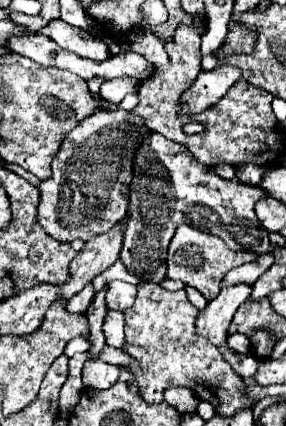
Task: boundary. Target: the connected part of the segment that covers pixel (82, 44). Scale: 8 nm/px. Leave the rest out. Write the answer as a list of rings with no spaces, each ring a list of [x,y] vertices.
[[[64,20],[48,22],[44,30],[40,30],[40,34],[50,36],[58,46],[83,58],[100,62],[110,57],[108,47],[101,39],[82,28],[66,24]]]

